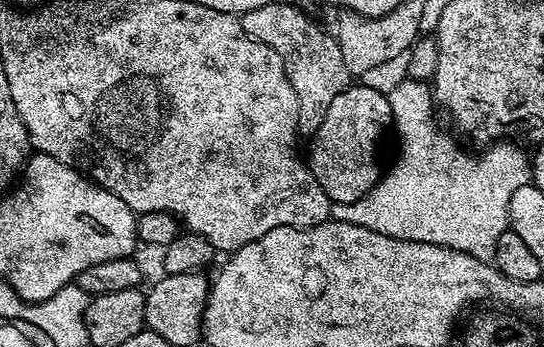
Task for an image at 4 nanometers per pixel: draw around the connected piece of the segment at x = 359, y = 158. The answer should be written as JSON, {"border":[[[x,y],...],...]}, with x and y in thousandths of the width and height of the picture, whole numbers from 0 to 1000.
{"border":[[[645,242],[610,288],[596,331],[596,357],[588,357],[568,401],[566,452],[574,507],[588,542],[596,542],[608,585],[653,582],[691,533],[706,499],[706,478],[695,470],[695,418],[702,409],[702,383],[719,363],[717,285],[691,259]]]}

